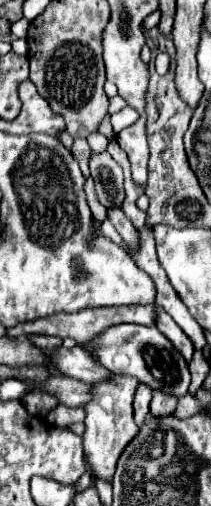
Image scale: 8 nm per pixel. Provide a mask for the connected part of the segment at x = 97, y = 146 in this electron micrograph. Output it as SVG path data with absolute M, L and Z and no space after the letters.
M94 132L88 136L88 144L90 144L92 152L104 152L108 148L108 138L102 136L100 132Z

